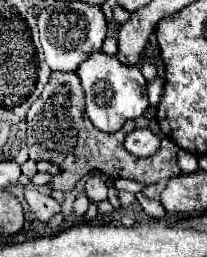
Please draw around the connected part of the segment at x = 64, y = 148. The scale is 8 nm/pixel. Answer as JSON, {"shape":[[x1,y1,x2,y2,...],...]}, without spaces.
{"shape":[[54,71,40,99,30,107,26,121,28,121,26,142,30,159,34,161,44,159,60,167,60,175,52,177,52,181,48,183,50,191,70,193,76,189,76,183,84,175,90,175,94,171,104,171,112,179,126,177,150,185,182,173,180,167,176,165,176,153,180,147,172,139,163,138,156,155,140,158,134,157,124,149,124,137,134,129,134,121,126,121,122,131,118,133,98,131,84,115,84,91,76,73]]}

